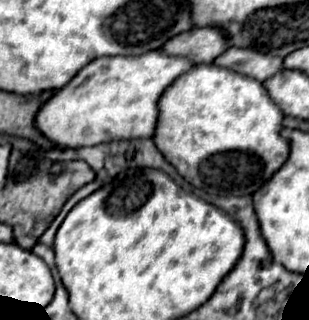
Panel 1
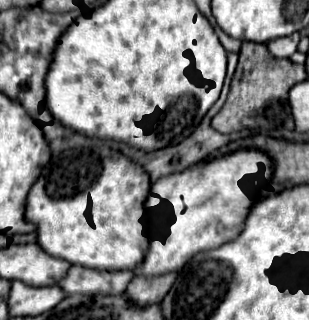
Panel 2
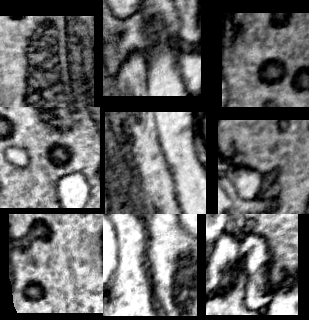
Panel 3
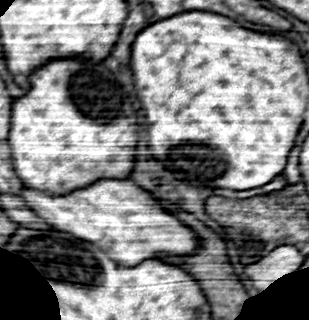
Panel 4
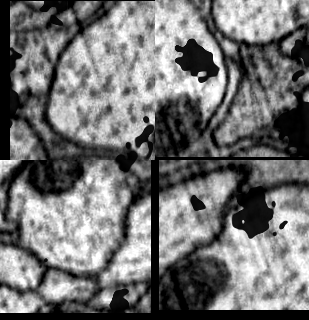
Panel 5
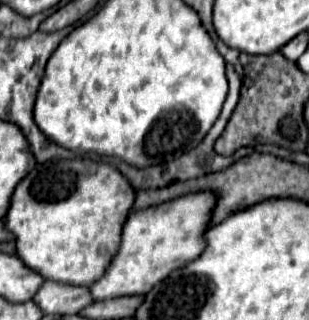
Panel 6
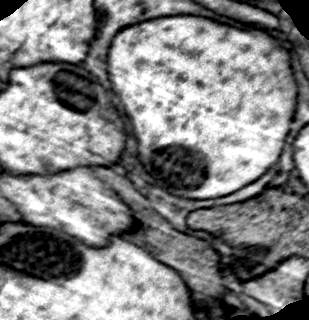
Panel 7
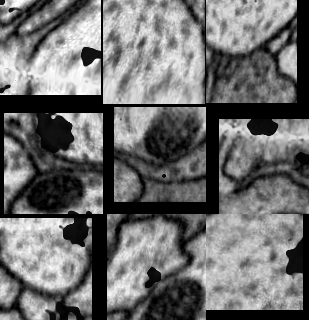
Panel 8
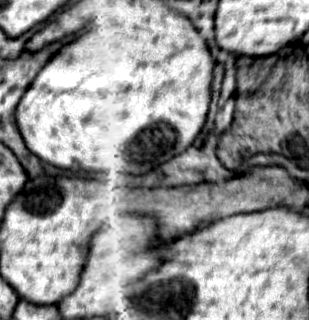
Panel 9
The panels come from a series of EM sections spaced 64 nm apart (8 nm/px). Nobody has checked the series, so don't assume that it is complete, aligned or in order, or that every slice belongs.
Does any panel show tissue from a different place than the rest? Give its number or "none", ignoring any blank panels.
3

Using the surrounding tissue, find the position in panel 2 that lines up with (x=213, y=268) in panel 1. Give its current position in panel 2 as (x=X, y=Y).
(x=69, y=67)

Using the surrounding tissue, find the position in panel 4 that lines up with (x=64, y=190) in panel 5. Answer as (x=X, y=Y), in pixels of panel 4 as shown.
(x=79, y=110)

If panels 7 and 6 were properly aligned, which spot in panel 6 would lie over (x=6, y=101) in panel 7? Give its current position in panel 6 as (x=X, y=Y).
(x=21, y=249)

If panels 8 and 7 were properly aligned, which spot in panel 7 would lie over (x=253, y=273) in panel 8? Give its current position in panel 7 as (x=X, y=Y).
(x=110, y=315)

